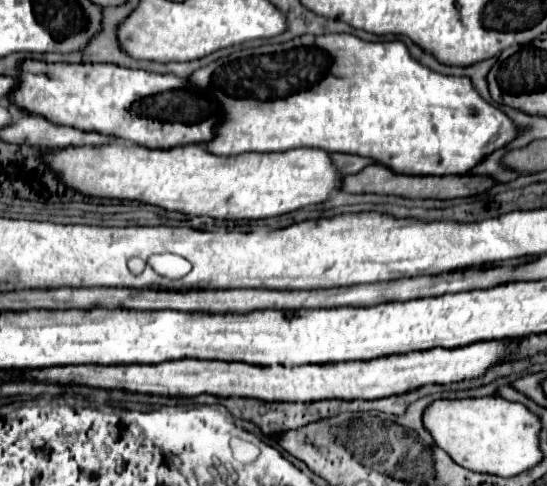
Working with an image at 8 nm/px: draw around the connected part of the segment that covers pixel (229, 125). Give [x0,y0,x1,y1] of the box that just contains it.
[188,33,518,175]

